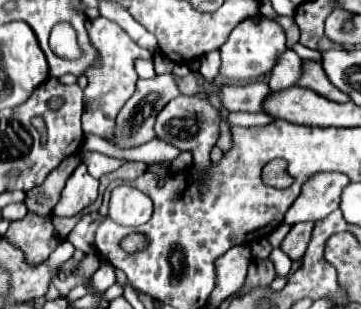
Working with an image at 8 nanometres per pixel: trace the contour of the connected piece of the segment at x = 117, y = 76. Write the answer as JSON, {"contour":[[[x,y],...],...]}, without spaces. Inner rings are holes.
{"contour":[[[99,17],[95,21],[87,21],[87,33],[89,33],[91,45],[99,53],[99,59],[85,73],[89,83],[83,89],[83,103],[85,103],[85,111],[83,111],[83,119],[81,119],[83,133],[95,133],[103,139],[109,139],[113,133],[113,125],[115,125],[115,117],[117,117],[119,109],[125,105],[125,101],[135,91],[135,83],[139,79],[137,71],[135,71],[135,61],[143,59],[143,57],[151,57],[151,53],[141,49],[117,23],[103,19],[103,17]],[[99,41],[107,41],[107,45],[99,45]]]}

